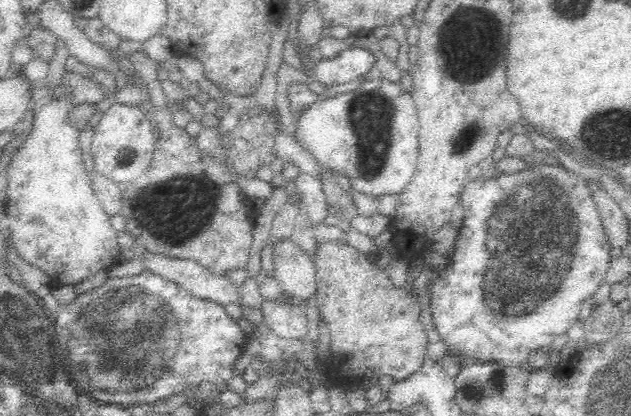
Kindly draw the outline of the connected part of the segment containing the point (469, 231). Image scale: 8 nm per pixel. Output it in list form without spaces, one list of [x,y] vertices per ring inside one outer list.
[[[536,165],[515,174],[504,174],[502,177],[487,180],[474,174],[461,192],[460,205],[464,209],[464,222],[461,225],[454,251],[450,255],[450,262],[438,277],[431,280],[426,298],[432,311],[433,324],[441,339],[448,345],[448,353],[464,354],[468,358],[482,362],[498,362],[500,365],[526,365],[526,359],[529,359],[533,353],[551,351],[552,341],[556,336],[566,334],[570,327],[580,323],[578,316],[584,301],[594,297],[598,287],[605,282],[613,259],[613,245],[610,244],[610,238],[604,230],[602,216],[600,216],[600,210],[596,206],[595,199],[592,199],[592,194],[588,193],[586,186],[587,180],[562,165]]]

